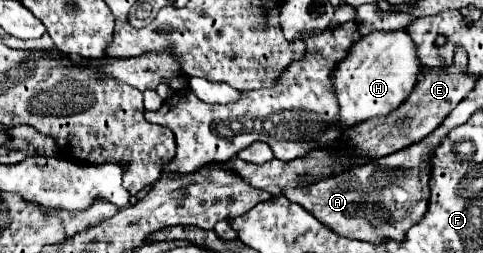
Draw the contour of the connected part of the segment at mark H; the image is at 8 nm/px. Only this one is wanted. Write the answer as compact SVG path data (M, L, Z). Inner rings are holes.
M407 29L371 31L367 37L361 37L329 75L331 89L339 101L337 125L347 129L371 117L389 115L411 95L421 73L423 65L417 55L417 45Z

